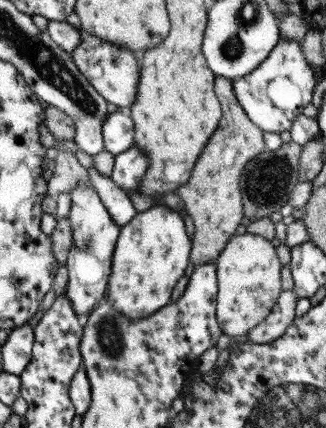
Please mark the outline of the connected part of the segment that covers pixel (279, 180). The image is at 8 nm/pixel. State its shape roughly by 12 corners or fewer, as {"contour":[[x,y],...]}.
{"contour":[[301,144],[265,148],[240,176],[244,216],[270,217],[298,183]]}

